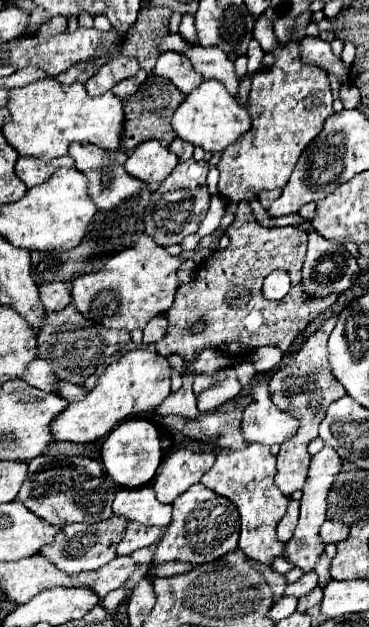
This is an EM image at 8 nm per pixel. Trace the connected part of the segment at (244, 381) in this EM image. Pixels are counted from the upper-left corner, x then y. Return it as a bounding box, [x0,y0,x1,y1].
[235,361,257,386]

